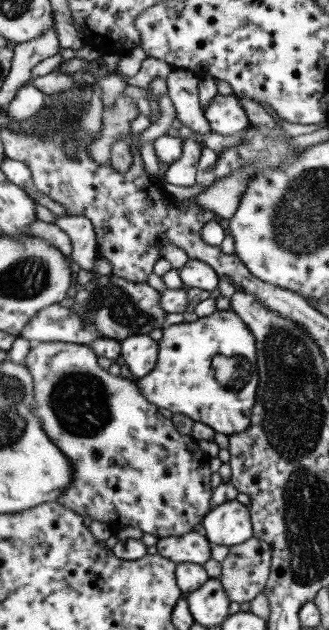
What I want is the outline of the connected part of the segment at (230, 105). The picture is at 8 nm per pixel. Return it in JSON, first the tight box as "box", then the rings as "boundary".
{"box":[201,94,249,136],"boundary":[[[216,94],[201,112],[209,130],[220,136],[235,134],[249,124],[234,95]]]}

